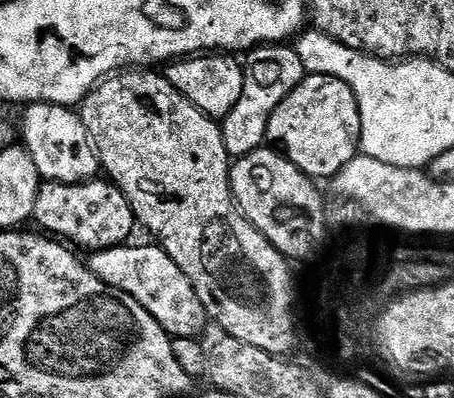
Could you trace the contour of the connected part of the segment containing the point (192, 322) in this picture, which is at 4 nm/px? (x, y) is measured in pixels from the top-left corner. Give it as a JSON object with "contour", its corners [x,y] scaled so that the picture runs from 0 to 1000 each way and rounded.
{"contour":[[[275,613],[196,636],[189,666],[231,721],[300,754],[381,852],[438,852],[460,827],[463,807],[407,671],[379,653],[350,613],[291,616]]]}

